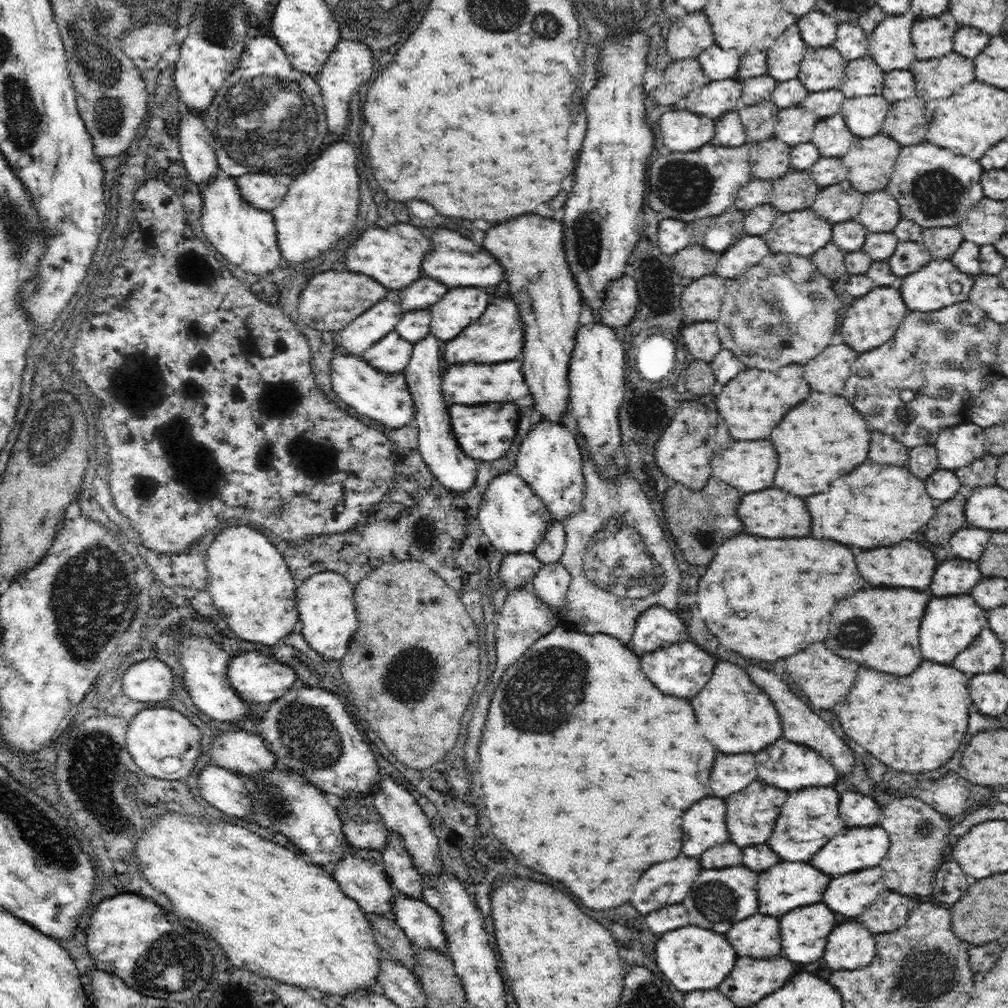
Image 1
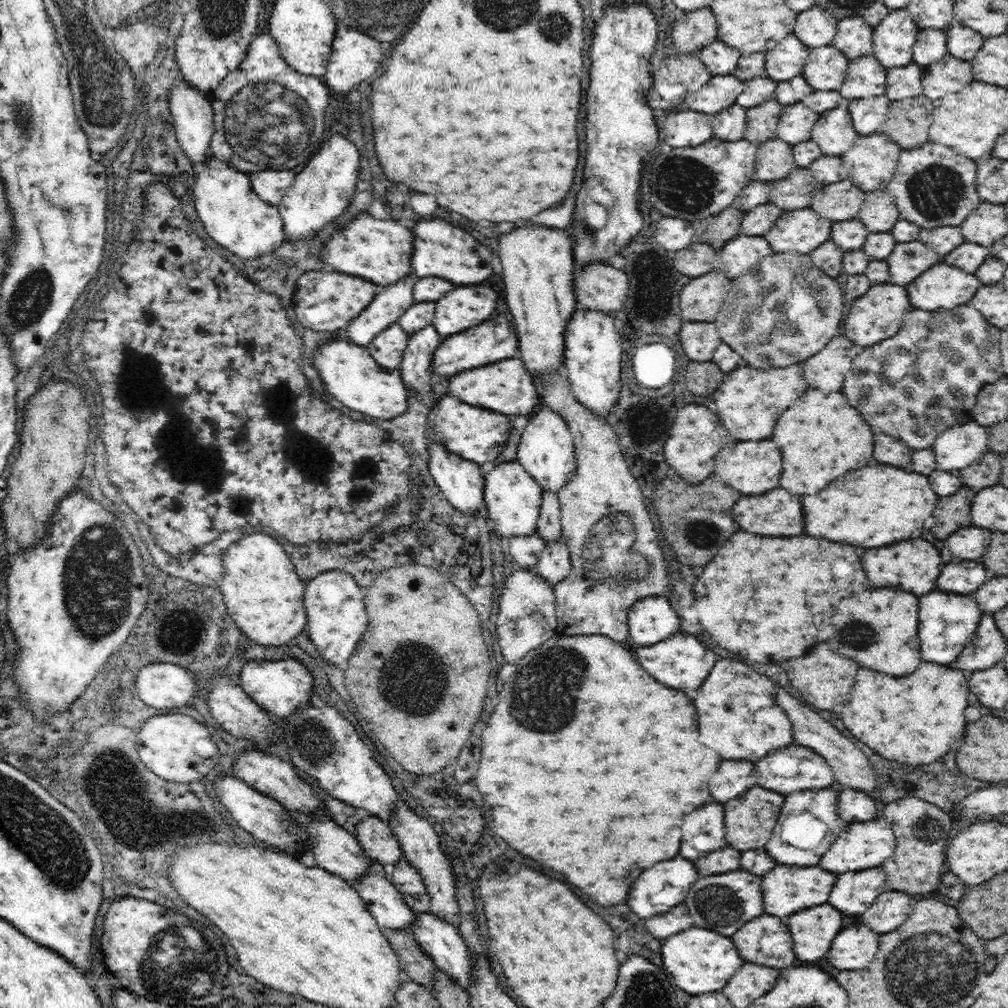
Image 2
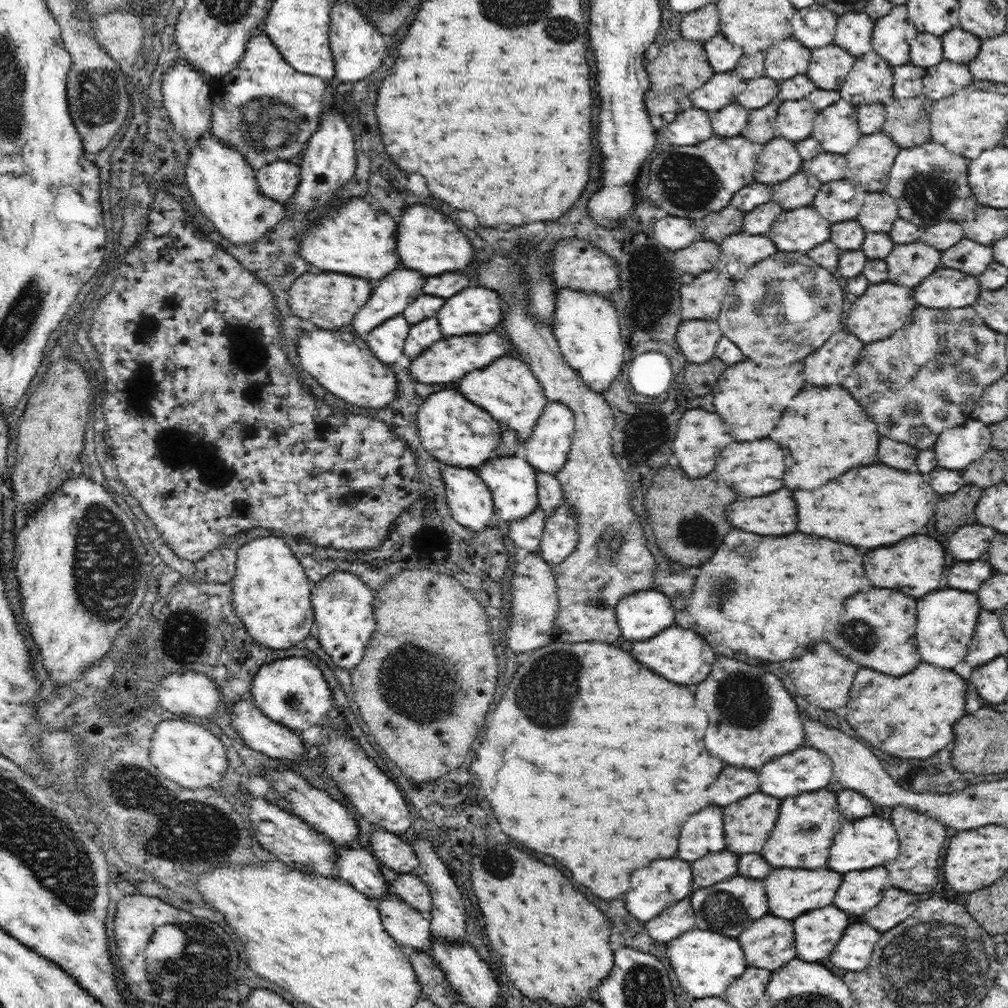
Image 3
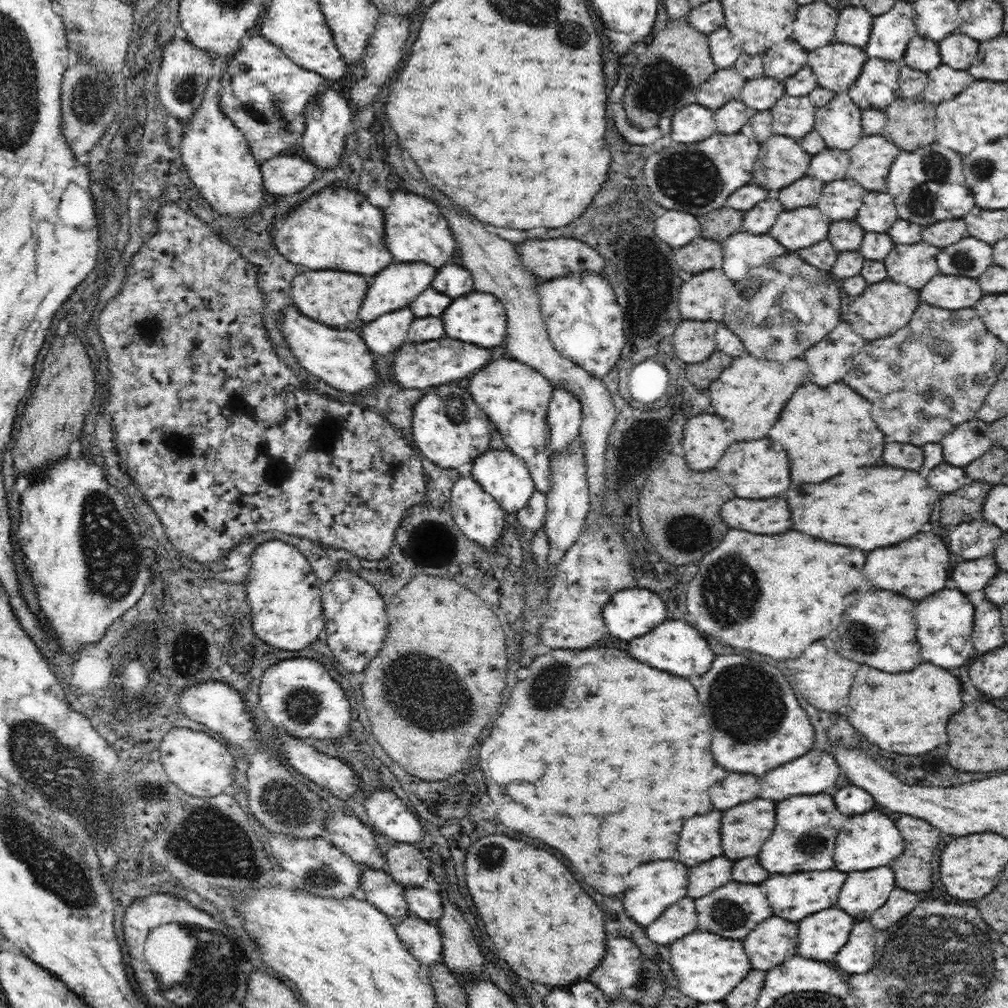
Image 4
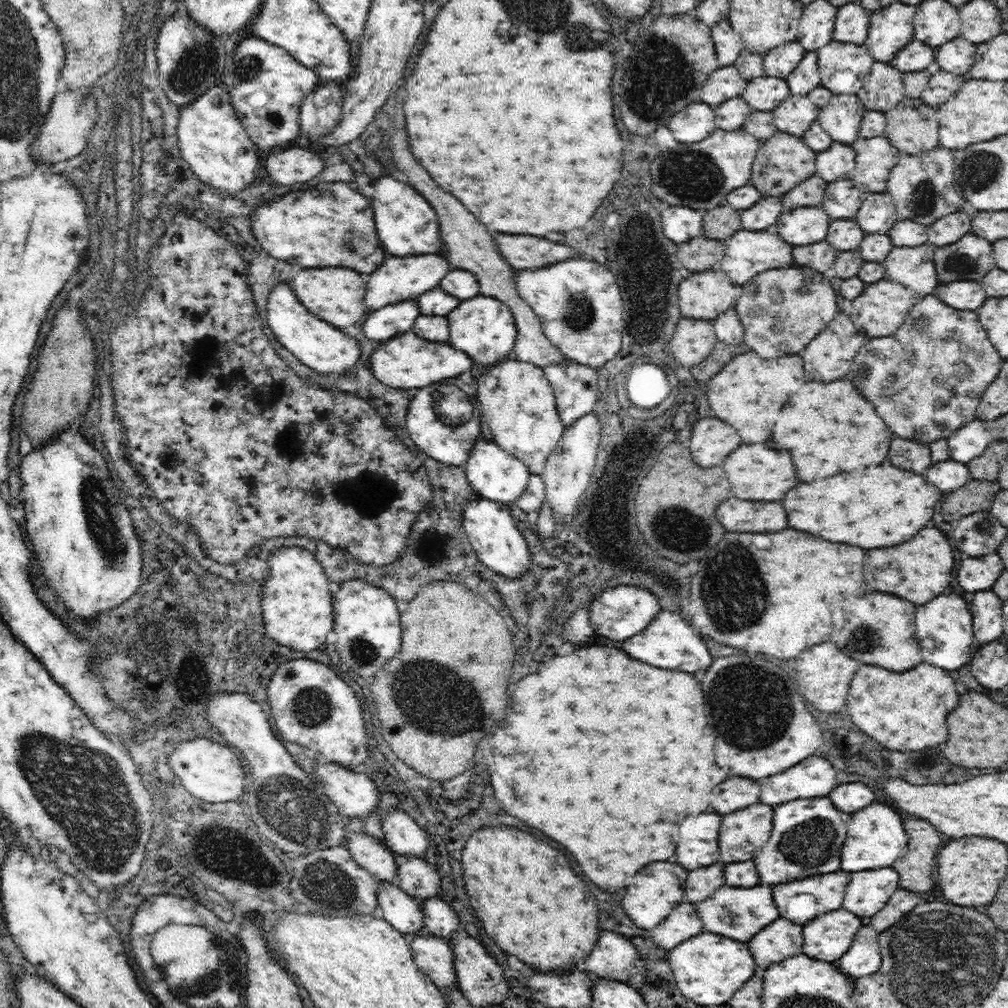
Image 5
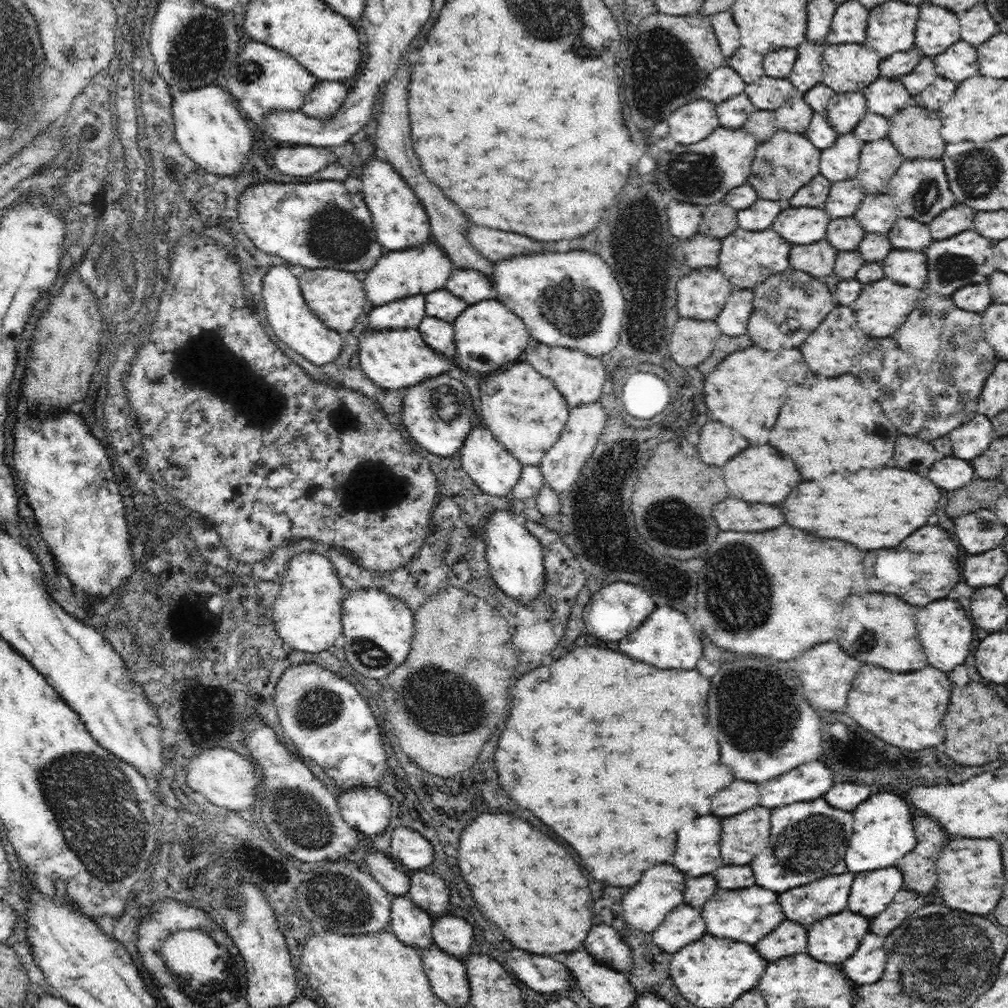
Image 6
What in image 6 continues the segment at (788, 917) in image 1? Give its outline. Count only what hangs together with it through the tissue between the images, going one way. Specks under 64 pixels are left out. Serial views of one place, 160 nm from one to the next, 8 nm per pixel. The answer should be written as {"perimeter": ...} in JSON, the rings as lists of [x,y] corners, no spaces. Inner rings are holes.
{"perimeter":[[[848,908],[836,916],[828,916],[816,924],[810,926],[808,930],[808,954],[820,962],[844,962],[846,958],[850,958],[850,954],[860,946],[864,934],[870,928],[869,917],[860,916],[850,912]]]}

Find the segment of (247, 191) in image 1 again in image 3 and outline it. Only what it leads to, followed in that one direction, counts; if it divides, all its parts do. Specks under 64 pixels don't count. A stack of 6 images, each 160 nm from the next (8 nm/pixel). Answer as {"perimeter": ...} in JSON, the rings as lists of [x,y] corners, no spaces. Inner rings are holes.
{"perimeter":[[[276,159],[259,168],[256,178],[260,190],[278,203],[290,200],[300,182],[300,167],[289,160]]]}

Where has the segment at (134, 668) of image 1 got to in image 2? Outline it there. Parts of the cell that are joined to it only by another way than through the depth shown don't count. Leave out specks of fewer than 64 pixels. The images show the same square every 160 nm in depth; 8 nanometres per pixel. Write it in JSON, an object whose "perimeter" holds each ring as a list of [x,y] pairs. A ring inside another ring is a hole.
{"perimeter":[[[148,664],[136,678],[140,700],[160,710],[192,704],[196,691],[194,674],[176,664]]]}

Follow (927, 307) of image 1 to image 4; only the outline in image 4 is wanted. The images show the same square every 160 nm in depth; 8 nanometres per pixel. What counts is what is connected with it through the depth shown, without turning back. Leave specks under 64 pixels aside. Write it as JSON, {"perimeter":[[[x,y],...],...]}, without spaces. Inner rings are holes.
{"perimeter":[[[940,272],[935,274],[932,280],[918,292],[920,292],[920,300],[932,306],[950,310],[972,308],[983,294],[976,280],[970,277],[945,275]]]}

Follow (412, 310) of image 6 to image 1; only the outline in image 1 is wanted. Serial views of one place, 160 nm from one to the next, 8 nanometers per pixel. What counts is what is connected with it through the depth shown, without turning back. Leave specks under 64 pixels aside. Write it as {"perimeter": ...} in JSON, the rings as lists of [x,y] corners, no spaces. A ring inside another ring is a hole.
{"perimeter":[[[392,330],[384,338],[372,344],[363,354],[363,359],[372,365],[372,368],[380,372],[402,373],[409,363],[413,344],[404,340]]]}

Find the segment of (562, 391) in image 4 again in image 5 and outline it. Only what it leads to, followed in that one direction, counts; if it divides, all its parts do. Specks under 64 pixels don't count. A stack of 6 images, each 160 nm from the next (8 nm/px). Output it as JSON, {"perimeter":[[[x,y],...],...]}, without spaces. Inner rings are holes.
{"perimeter":[[[566,357],[558,364],[548,364],[543,371],[554,391],[557,409],[565,427],[593,410],[600,396],[596,369]]]}

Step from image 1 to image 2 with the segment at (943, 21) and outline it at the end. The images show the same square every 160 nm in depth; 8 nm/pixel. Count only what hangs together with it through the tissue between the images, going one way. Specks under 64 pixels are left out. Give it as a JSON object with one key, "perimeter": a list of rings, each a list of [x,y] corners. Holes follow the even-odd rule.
{"perimeter":[[[920,29],[913,44],[913,63],[923,68],[942,60],[948,53],[945,32],[945,29]]]}

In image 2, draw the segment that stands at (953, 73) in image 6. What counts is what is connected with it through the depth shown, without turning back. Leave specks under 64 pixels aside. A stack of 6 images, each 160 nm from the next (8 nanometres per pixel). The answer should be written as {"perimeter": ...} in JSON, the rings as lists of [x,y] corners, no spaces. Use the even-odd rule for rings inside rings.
{"perimeter":[[[951,24],[946,28],[947,49],[954,58],[971,61],[983,46],[985,39],[972,28]]]}

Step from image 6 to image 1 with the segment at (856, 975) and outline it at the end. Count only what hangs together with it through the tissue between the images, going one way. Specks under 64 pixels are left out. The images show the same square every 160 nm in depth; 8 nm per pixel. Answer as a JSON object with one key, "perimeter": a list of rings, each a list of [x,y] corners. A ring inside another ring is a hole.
{"perimeter":[[[844,922],[834,928],[826,946],[826,962],[832,970],[856,970],[870,964],[874,940],[860,922]]]}

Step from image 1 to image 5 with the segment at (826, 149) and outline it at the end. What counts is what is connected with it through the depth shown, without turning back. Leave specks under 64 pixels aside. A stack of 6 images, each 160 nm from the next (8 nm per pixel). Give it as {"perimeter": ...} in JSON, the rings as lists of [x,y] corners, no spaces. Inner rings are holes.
{"perimeter":[[[838,94],[820,109],[817,121],[832,141],[853,145],[859,138],[859,128],[867,108],[856,94]]]}

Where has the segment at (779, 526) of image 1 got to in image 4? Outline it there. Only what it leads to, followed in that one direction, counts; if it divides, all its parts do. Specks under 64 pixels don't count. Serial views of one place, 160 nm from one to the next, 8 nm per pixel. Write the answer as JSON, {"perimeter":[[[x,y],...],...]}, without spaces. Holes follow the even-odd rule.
{"perimeter":[[[732,498],[722,506],[722,516],[730,528],[756,534],[782,534],[792,528],[786,498],[744,500]]]}

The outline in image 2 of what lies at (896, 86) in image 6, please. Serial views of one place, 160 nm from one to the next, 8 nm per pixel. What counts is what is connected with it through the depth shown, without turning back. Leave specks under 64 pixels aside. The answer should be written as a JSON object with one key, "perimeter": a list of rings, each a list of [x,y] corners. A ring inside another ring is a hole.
{"perimeter":[[[872,54],[849,62],[849,68],[839,91],[844,99],[853,101],[885,92],[887,69]]]}

